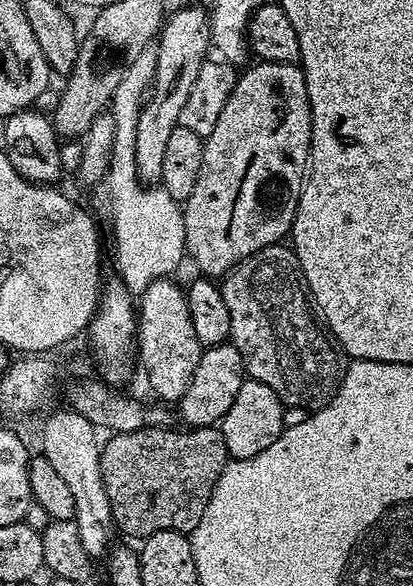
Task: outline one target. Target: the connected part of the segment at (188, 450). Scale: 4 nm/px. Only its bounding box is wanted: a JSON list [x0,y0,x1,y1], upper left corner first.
[101,425,229,540]

